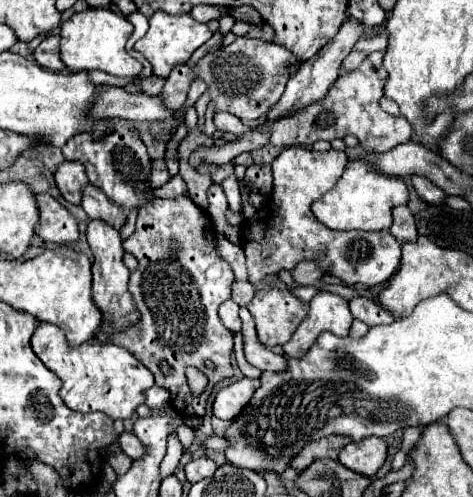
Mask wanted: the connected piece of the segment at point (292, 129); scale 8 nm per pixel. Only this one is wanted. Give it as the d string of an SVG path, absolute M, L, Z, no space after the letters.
M384 51L370 53L358 69L346 73L344 77L338 77L334 87L328 91L328 95L322 101L310 105L308 109L304 109L292 117L284 117L284 119L264 123L258 127L248 127L230 113L216 113L214 125L220 131L234 133L236 137L244 135L248 131L268 131L270 145L276 145L276 147L312 145L320 139L332 141L332 139L342 139L346 135L354 135L354 137L358 137L364 151L370 151L370 153L372 151L388 151L392 145L410 141L412 127L402 115L390 117L380 109L379 101L384 95L384 83L388 81L382 59L384 59Z

